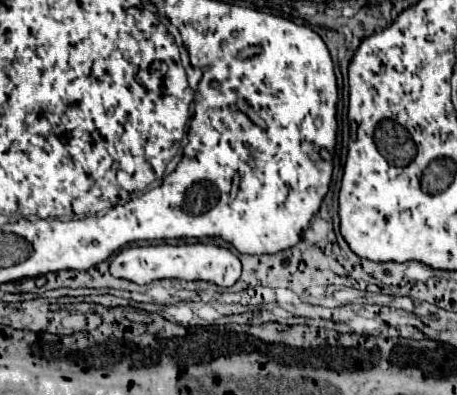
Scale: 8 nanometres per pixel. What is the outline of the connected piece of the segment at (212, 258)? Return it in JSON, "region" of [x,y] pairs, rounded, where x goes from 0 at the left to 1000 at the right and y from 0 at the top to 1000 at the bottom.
{"region":[[[403,615],[403,620],[319,620],[319,625],[280,625],[263,635],[245,666],[241,691],[263,706],[293,711],[302,722],[341,711],[341,706],[411,706],[411,711],[460,711],[481,727],[503,727],[521,711],[530,691],[525,656],[490,625],[468,615]]]}

